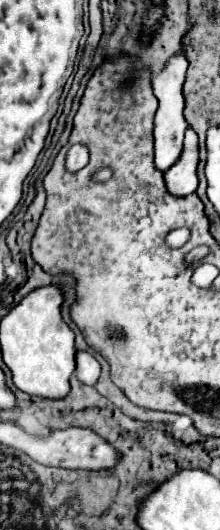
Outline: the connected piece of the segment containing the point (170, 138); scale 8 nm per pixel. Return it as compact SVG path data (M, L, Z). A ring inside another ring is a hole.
M180 49L164 63L164 67L158 73L152 75L154 95L160 101L160 107L158 107L158 113L154 119L154 125L156 125L156 129L154 129L154 157L156 157L156 169L160 169L162 173L168 171L180 159L180 155L184 151L184 131L186 131L188 123L182 115L182 111L186 107L182 87L184 87L184 79L186 79L186 69L188 69L188 63L184 57L184 49Z

